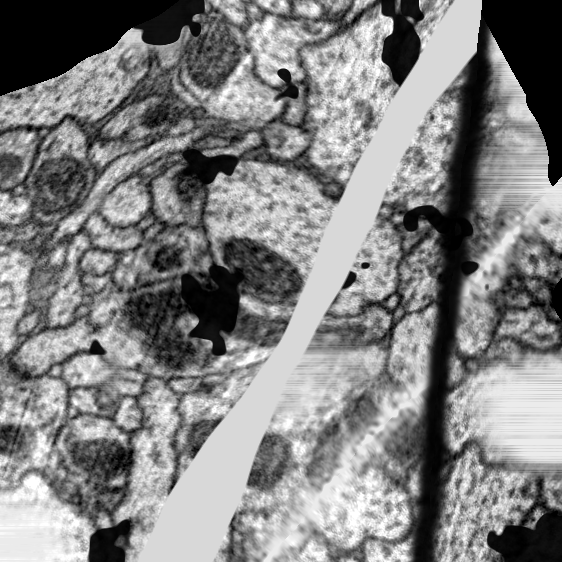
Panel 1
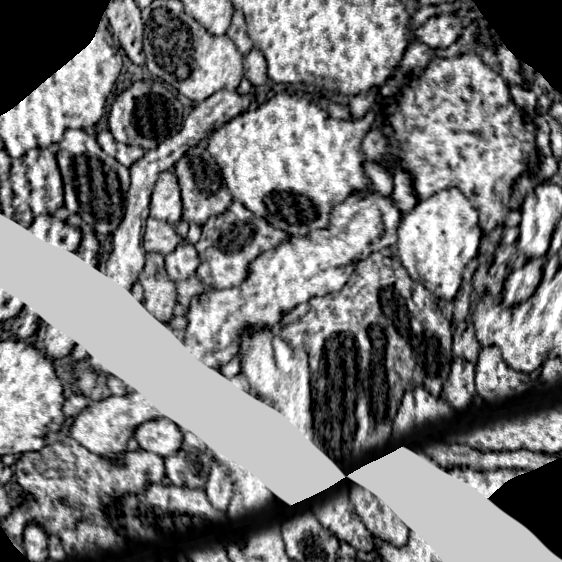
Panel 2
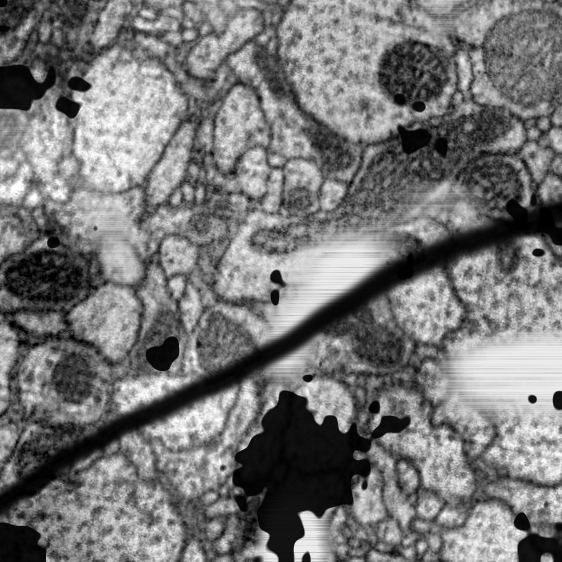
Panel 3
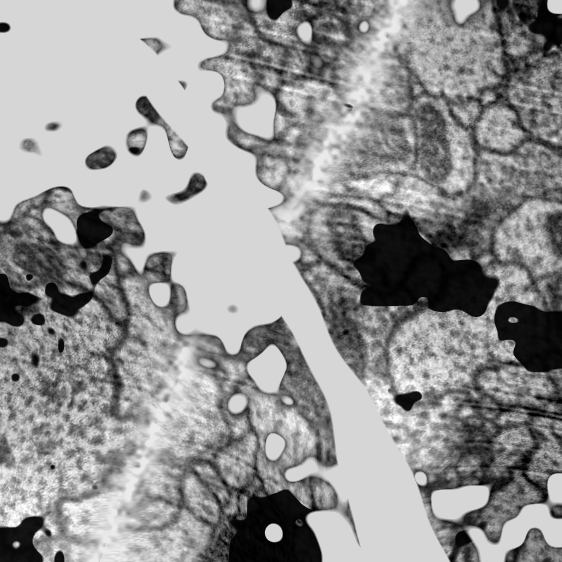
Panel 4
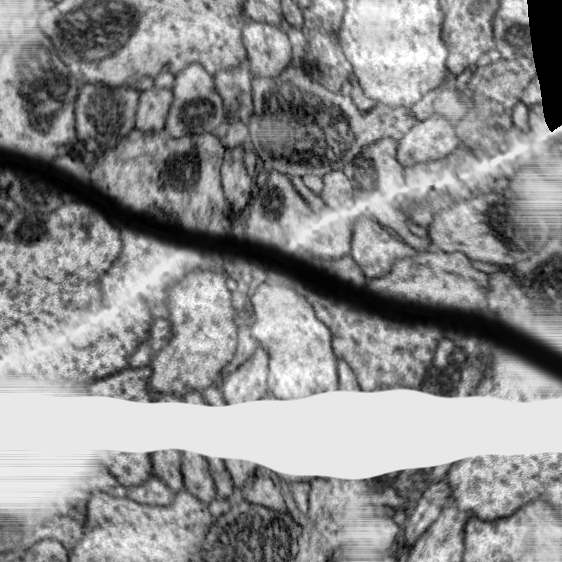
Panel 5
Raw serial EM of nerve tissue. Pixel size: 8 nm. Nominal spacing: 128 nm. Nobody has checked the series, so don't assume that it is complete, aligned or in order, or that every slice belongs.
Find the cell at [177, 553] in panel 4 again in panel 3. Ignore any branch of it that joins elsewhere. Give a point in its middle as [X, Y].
[492, 552]

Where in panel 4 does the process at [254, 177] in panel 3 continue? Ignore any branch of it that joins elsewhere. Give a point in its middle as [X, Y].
[309, 98]

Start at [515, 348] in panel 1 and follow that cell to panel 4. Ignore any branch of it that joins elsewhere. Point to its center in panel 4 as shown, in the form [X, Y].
[164, 473]

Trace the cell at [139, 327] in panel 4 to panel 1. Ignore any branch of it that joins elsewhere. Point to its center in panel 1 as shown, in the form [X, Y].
[368, 502]

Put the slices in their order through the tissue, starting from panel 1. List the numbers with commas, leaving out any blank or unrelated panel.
1, 2, 3, 5, 4

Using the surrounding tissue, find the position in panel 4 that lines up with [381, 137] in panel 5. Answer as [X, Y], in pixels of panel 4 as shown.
[447, 137]

